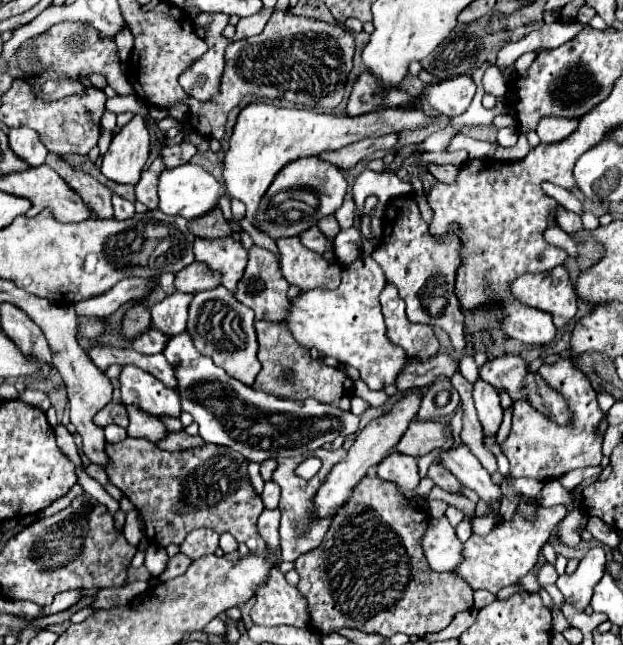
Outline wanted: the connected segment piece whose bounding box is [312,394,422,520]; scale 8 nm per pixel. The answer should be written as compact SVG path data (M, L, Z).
M404 394L404 398L394 406L394 410L386 416L380 416L376 420L372 420L354 440L352 448L348 450L348 456L338 462L330 474L326 476L326 480L322 482L322 486L318 488L316 496L314 496L314 508L312 508L312 518L316 520L322 520L322 518L332 518L348 500L350 492L356 488L356 484L376 466L380 464L388 454L390 450L394 448L394 442L398 442L398 438L402 438L402 434L406 432L408 424L412 422L412 418L416 416L418 408L420 408L420 398L418 394Z

